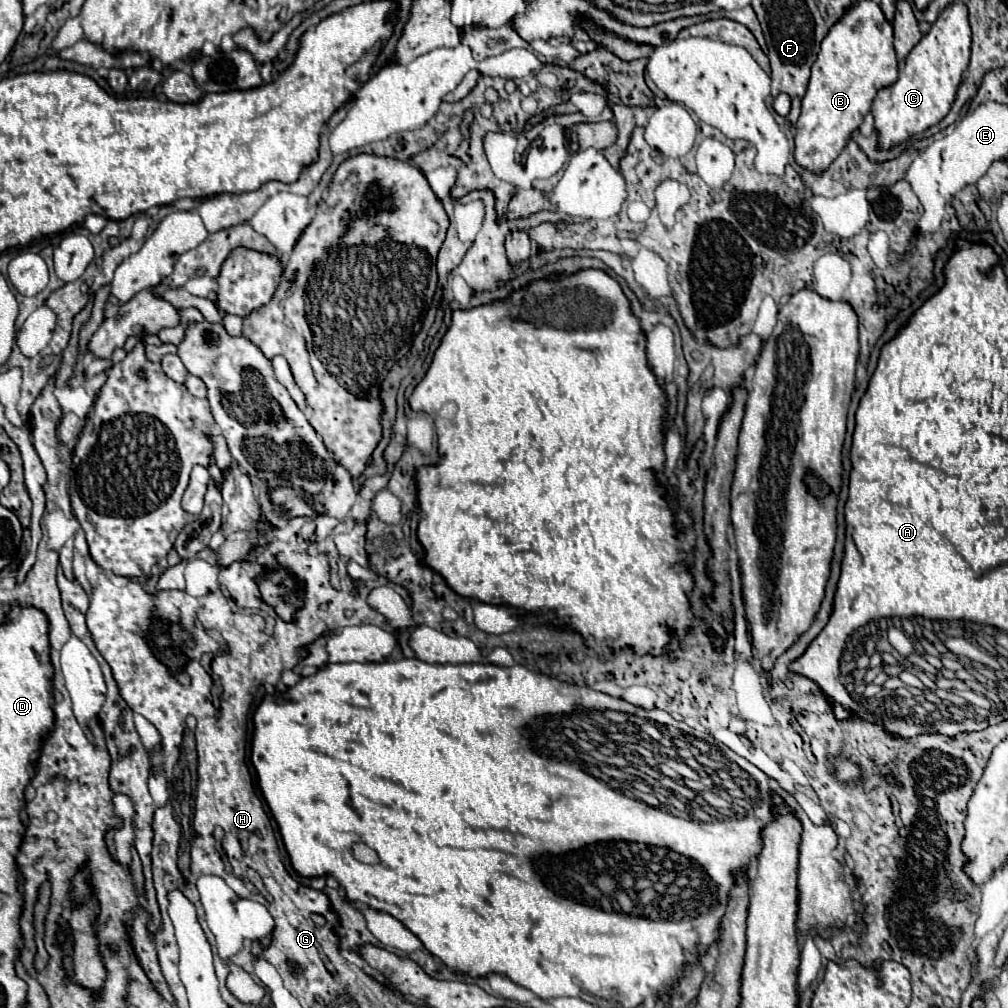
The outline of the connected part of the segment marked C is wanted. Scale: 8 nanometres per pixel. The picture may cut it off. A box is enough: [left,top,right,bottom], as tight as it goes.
[871,1,971,149]

